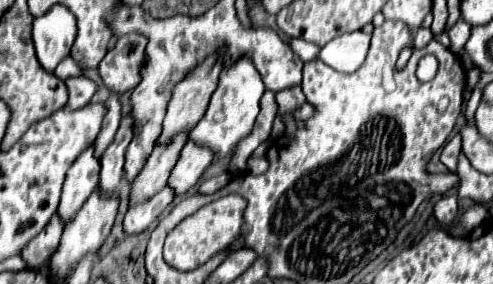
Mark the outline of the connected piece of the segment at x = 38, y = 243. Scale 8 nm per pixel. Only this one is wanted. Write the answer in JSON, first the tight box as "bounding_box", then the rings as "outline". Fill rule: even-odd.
{"bounding_box":[21,214,63,266],"outline":[[[53,214],[53,218],[49,220],[49,226],[45,226],[45,230],[41,230],[41,234],[37,234],[37,238],[29,240],[29,246],[25,246],[25,250],[21,250],[23,260],[31,266],[43,264],[51,256],[51,252],[59,246],[61,232],[63,232],[61,216]]]}

